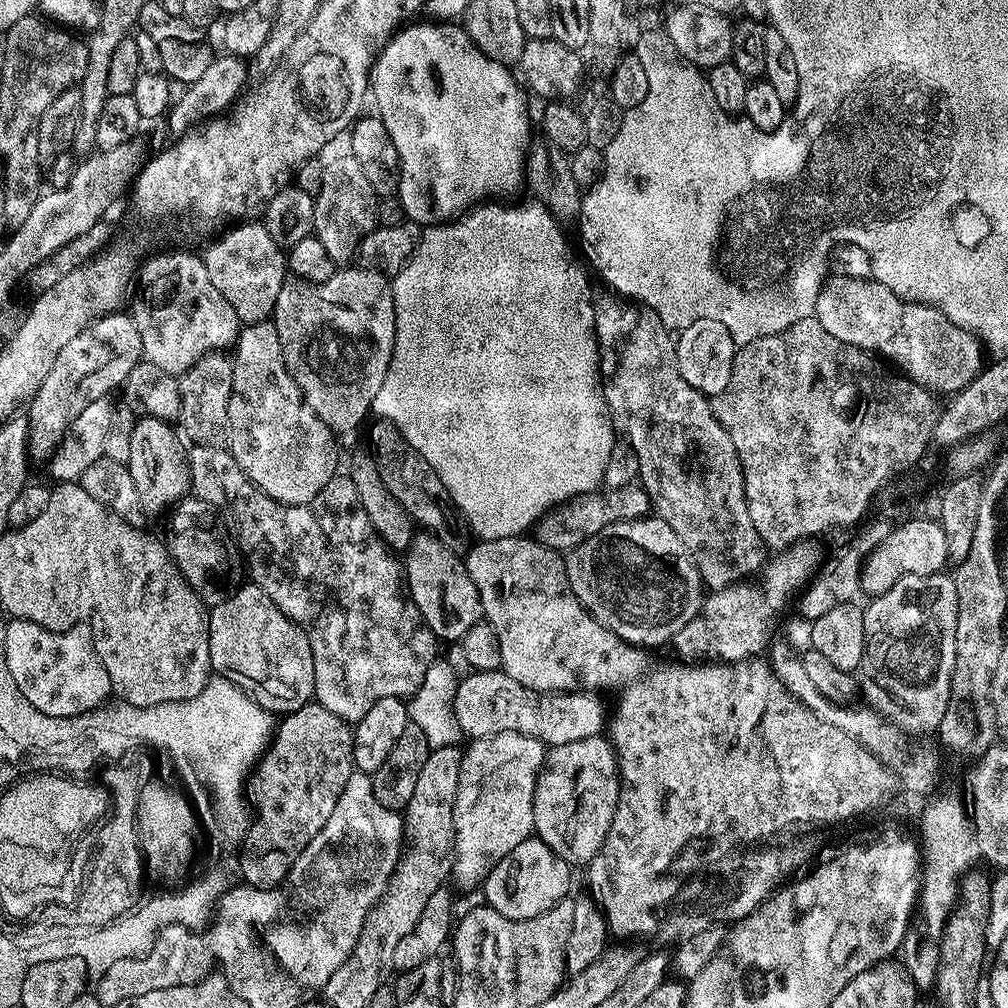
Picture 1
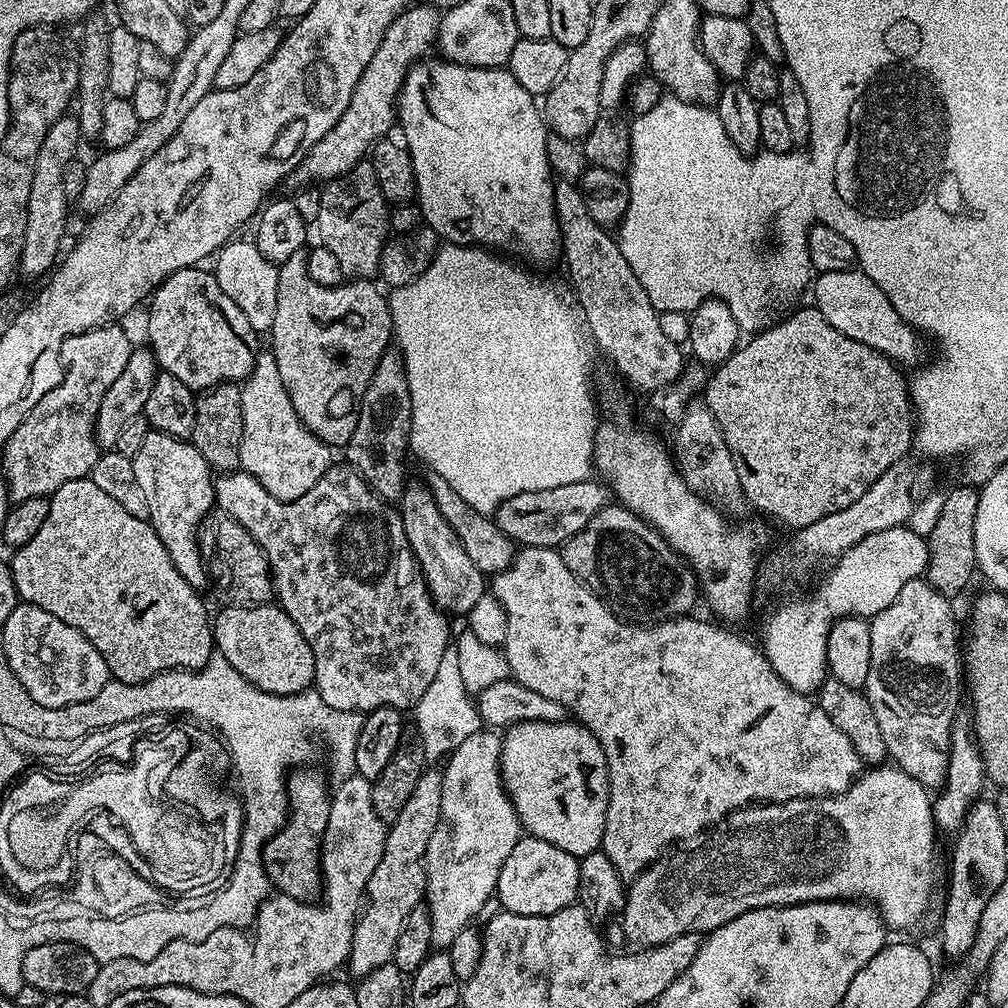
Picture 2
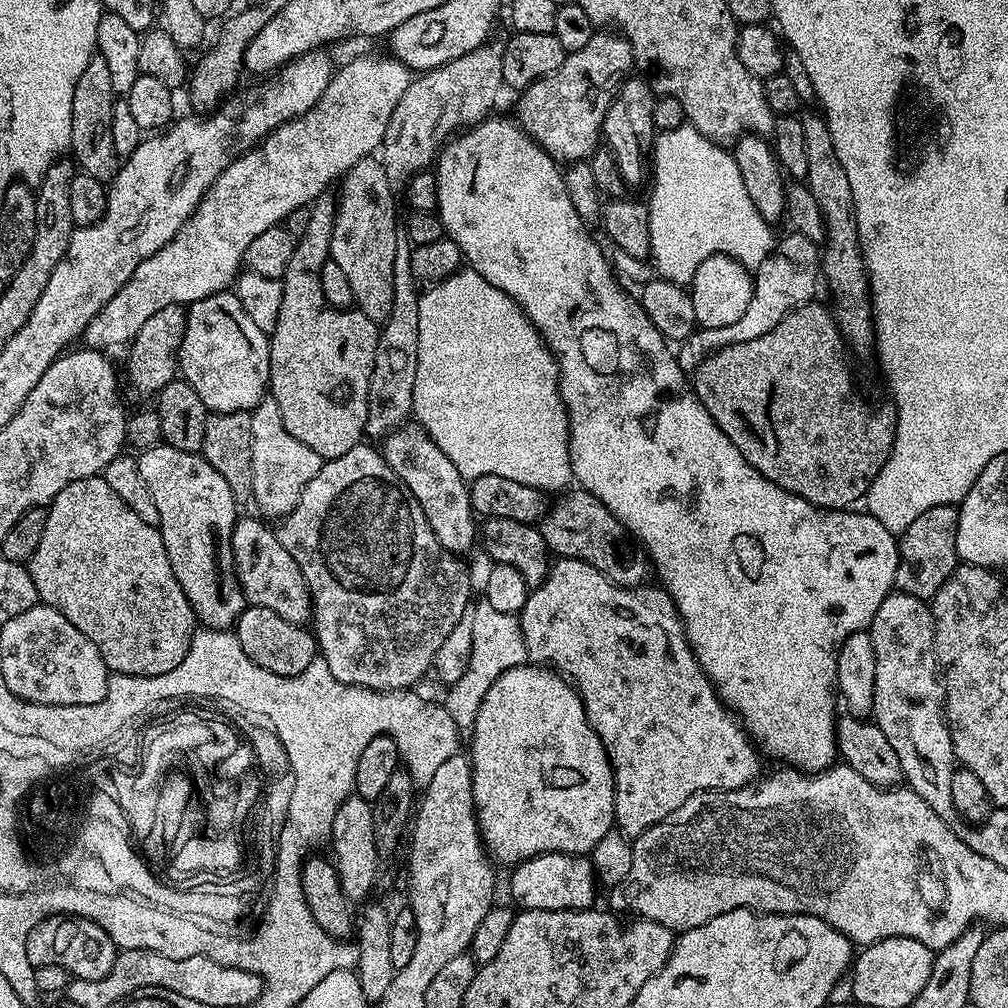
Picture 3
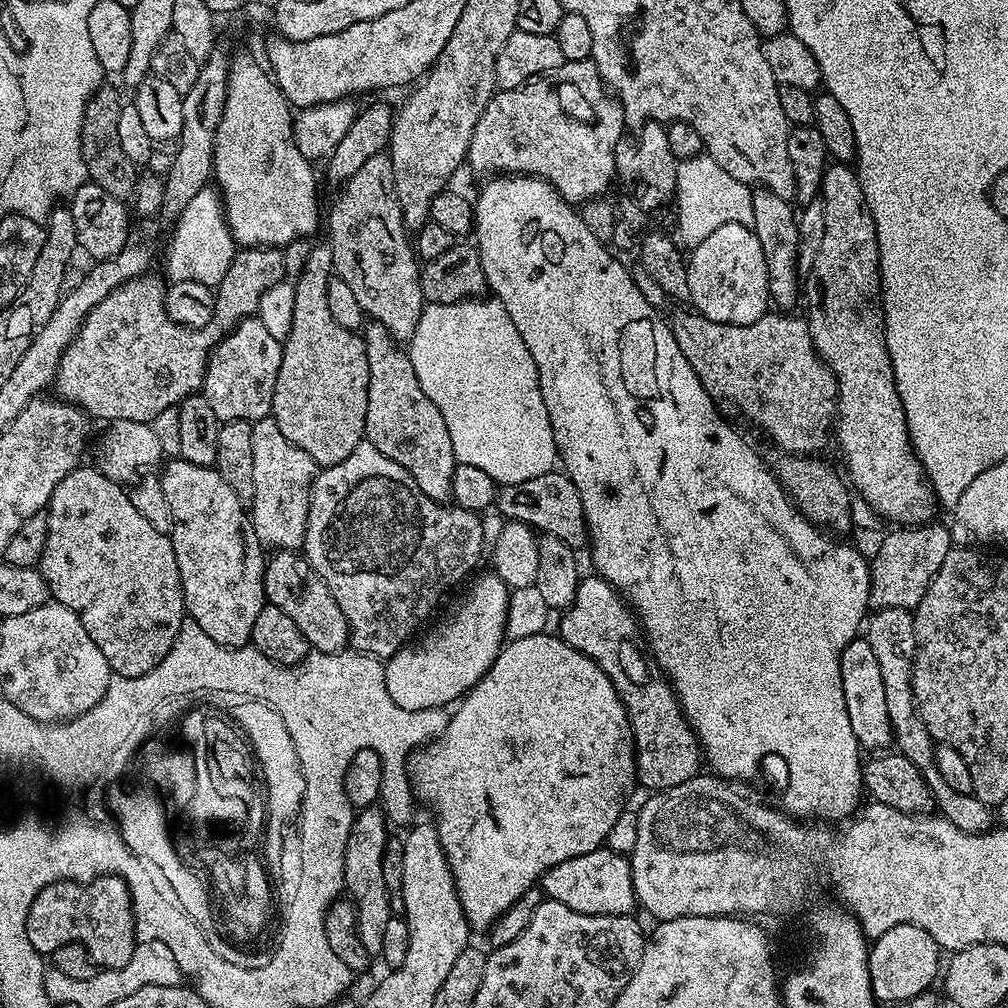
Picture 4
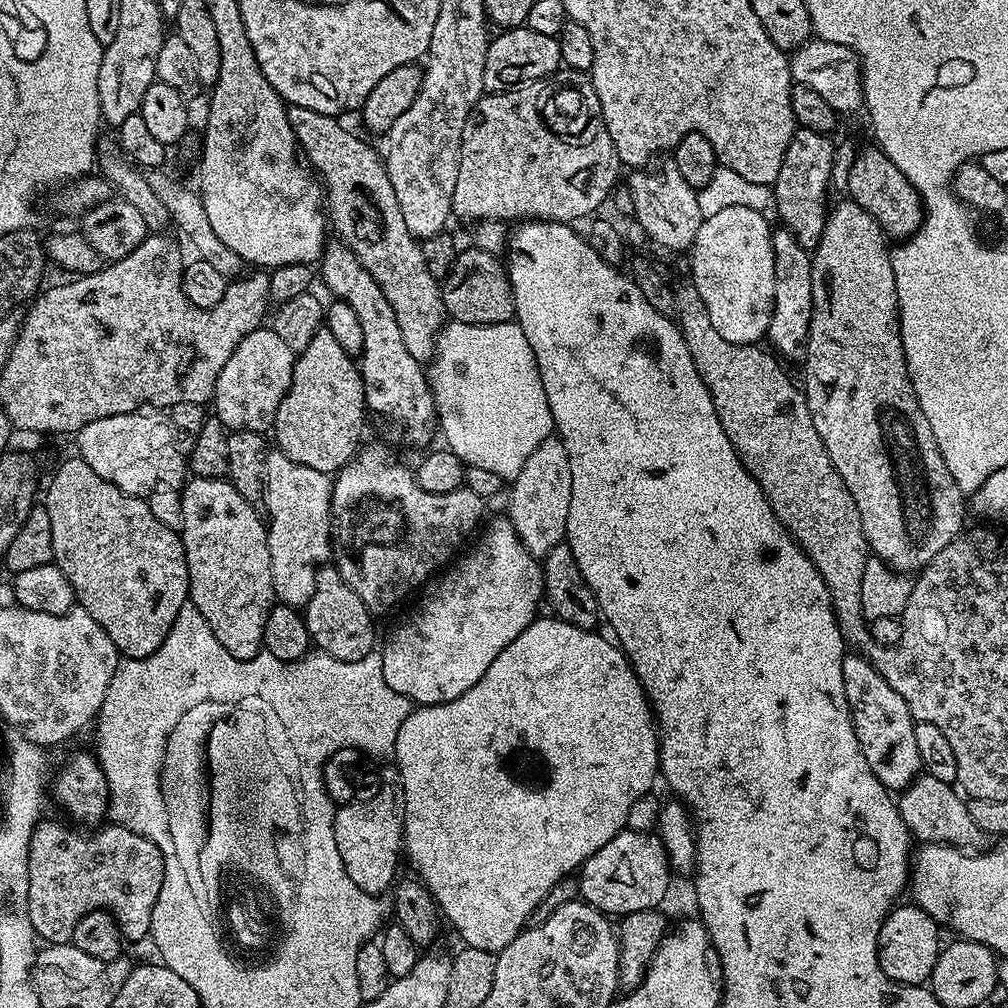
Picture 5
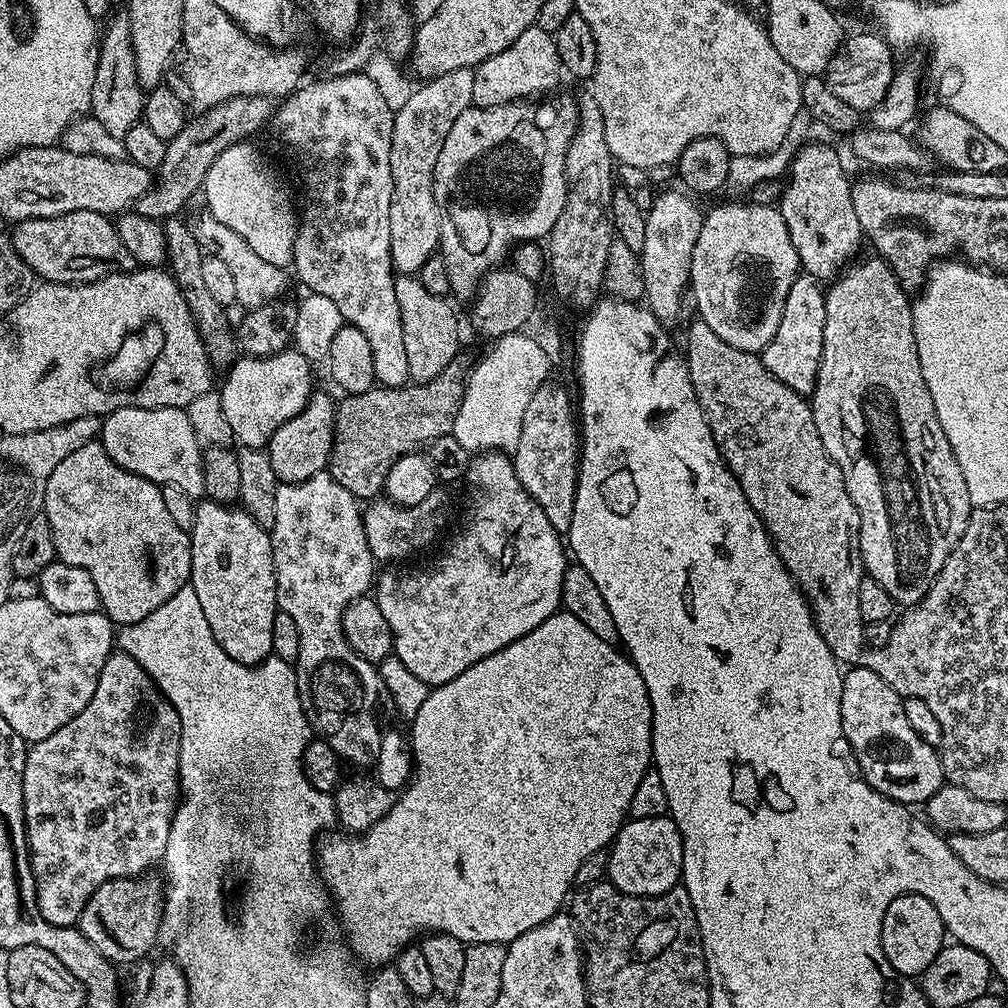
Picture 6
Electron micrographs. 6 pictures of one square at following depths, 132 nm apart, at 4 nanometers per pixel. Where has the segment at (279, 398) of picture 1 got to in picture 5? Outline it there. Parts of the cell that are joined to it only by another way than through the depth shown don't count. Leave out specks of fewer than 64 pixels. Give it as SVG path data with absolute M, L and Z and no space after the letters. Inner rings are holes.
M278 450L269 451L266 458L262 508L266 513L272 585L276 591L275 599L297 610L310 602L316 589L318 569L332 560L332 481L329 473L310 470L310 466L298 466L298 462L290 462L290 458Z

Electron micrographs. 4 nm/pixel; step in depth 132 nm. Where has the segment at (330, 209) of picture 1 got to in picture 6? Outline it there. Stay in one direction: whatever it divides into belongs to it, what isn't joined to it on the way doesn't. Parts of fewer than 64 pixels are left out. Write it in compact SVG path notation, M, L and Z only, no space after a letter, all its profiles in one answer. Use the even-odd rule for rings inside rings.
M239 96L199 113L200 117L189 119L184 129L174 140L168 141L166 159L158 170L158 179L152 189L134 205L140 216L161 222L179 217L184 203L204 187L204 179L214 166L214 158L230 146L253 139L259 128L267 129L274 115L274 104L266 96ZM396 276L394 294L398 298L398 314L402 314L402 339L406 346L406 359L410 361L410 377L413 381L423 382L438 378L446 366L461 351L460 348L460 320L456 317L456 312L447 303L445 297L438 294L430 294L426 286L416 276Z

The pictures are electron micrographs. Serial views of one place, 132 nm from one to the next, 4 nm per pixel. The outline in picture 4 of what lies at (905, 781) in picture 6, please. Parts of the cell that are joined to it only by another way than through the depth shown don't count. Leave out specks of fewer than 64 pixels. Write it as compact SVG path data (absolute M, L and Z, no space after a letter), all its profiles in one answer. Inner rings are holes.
M866 638L854 639L846 646L846 650L842 650L840 669L842 670L842 694L846 694L846 714L850 714L850 730L854 730L854 738L860 743L861 749L887 749L884 747L887 744L889 747L894 737L890 726L890 714L886 714L886 690L882 690L882 670L878 670L878 658Z

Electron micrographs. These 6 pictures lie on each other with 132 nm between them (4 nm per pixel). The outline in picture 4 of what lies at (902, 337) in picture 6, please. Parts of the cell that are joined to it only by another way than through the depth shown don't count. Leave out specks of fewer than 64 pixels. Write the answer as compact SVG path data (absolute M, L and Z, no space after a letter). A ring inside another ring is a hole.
M844 162L829 163L824 169L819 195L825 202L826 234L823 235L822 246L818 249L812 268L806 273L806 319L816 352L836 379L834 444L840 447L844 455L844 464L848 467L847 479L859 499L865 500L885 521L893 520L893 525L924 526L933 519L931 516L938 509L938 501L932 483L912 449L906 414L902 410L894 382L894 370L884 337L884 298L880 291L878 238L874 230L874 218L866 206L855 167Z

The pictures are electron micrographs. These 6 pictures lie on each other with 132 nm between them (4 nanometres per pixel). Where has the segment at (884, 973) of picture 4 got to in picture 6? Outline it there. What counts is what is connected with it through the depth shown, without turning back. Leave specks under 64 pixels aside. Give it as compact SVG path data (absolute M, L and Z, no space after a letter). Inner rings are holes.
M918 894L896 896L890 906L886 906L886 914L882 918L880 945L894 970L909 978L919 977L934 962L946 944L946 931L942 918L934 908L930 899Z

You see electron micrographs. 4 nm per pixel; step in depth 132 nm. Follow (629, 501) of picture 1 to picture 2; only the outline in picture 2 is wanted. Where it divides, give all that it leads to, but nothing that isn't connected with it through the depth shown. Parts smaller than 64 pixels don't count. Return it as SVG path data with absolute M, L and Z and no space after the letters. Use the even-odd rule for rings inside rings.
M589 478L582 482L570 482L566 486L554 486L554 490L530 490L514 494L514 498L506 498L506 502L496 507L494 519L502 534L516 541L517 545L559 549L609 503L609 489L599 479Z

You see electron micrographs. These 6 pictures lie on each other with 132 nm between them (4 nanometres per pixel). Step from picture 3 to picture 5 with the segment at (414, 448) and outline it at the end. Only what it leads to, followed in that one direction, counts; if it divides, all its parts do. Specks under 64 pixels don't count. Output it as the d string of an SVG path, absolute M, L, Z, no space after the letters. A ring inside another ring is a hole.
M339 242L329 243L324 249L324 255L318 261L318 276L324 279L324 284L333 293L331 294L335 299L346 302L346 306L351 306L354 314L358 314L358 319L362 321L362 335L364 338L364 350L358 360L358 367L360 369L360 377L364 379L364 402L369 413L377 412L402 439L408 444L424 444L432 436L432 428L434 432L434 425L437 423L438 417L436 415L436 401L432 399L432 388L430 381L426 375L426 368L421 361L414 358L414 354L410 354L410 350L406 350L406 342L402 342L402 330L398 330L398 318L394 318L394 306L390 306L390 302L386 302L386 294L382 294L382 290L378 286L378 282L374 282L374 278L366 270L366 266L362 266L362 262L356 260L356 255L346 247L345 244Z

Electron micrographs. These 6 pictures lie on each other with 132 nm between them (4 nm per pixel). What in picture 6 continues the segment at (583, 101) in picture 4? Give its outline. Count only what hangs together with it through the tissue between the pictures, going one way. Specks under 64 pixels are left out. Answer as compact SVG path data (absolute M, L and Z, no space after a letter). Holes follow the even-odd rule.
M549 95L539 102L515 100L513 104L477 108L475 106L462 110L450 126L450 134L446 134L446 142L442 142L442 151L438 153L438 166L434 166L434 198L440 211L440 246L438 254L446 262L446 274L450 274L451 295L465 302L475 297L480 283L494 268L501 267L509 259L513 247L517 244L540 242L551 233L554 222L558 222L558 214L566 206L568 197L568 179L566 178L566 150L576 133L576 124L580 121L580 105L577 97Z

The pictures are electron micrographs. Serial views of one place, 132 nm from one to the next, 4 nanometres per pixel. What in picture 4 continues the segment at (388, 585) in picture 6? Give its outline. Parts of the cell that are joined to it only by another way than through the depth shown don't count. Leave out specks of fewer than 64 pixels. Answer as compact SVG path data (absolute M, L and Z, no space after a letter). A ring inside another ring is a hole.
M488 570L485 576L478 576L467 585L469 588L464 601L441 624L434 625L425 636L417 635L403 648L399 648L393 656L387 657L384 664L386 690L390 698L394 698L398 706L402 706L402 710L413 712L431 708L447 709L455 705L468 695L472 687L487 674L492 663L498 658L501 648L506 643L510 589L506 586L506 582L502 582L502 578L496 576L495 571Z

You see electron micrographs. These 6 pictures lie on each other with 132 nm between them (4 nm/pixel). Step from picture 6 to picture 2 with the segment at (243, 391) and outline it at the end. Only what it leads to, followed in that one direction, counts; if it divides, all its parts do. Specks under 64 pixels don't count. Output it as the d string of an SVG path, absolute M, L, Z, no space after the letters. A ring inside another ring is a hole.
M193 266L170 274L154 289L148 306L147 343L156 355L157 365L193 393L203 393L219 384L243 382L252 373L258 333L218 286L215 271Z

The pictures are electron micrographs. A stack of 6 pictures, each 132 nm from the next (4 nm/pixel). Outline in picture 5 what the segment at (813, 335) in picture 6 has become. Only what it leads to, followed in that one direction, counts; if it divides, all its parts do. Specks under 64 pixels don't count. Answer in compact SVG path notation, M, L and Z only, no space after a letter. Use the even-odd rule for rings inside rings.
M783 226L777 227L772 233L772 245L774 246L774 310L768 327L767 343L773 353L779 354L785 361L803 361L808 347L808 335L810 334L810 322L812 321L812 262L813 257L809 249L803 248L794 234Z

